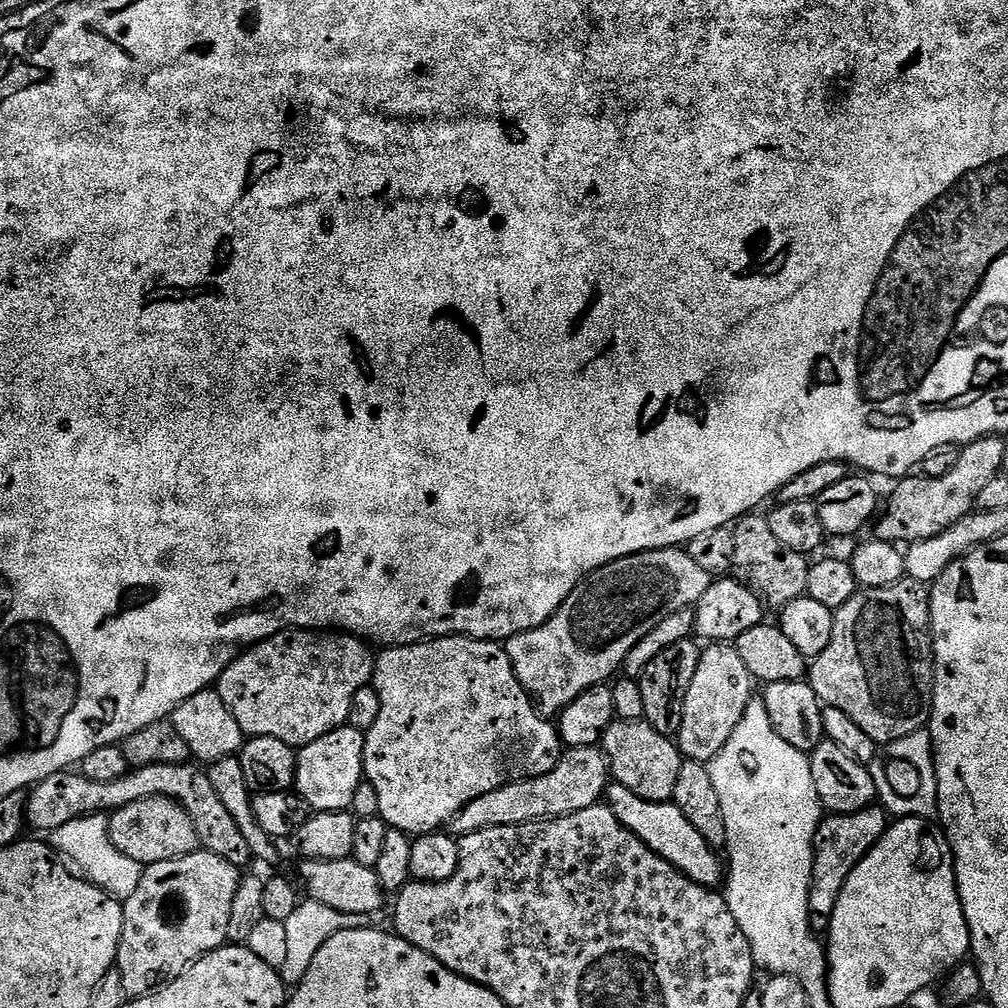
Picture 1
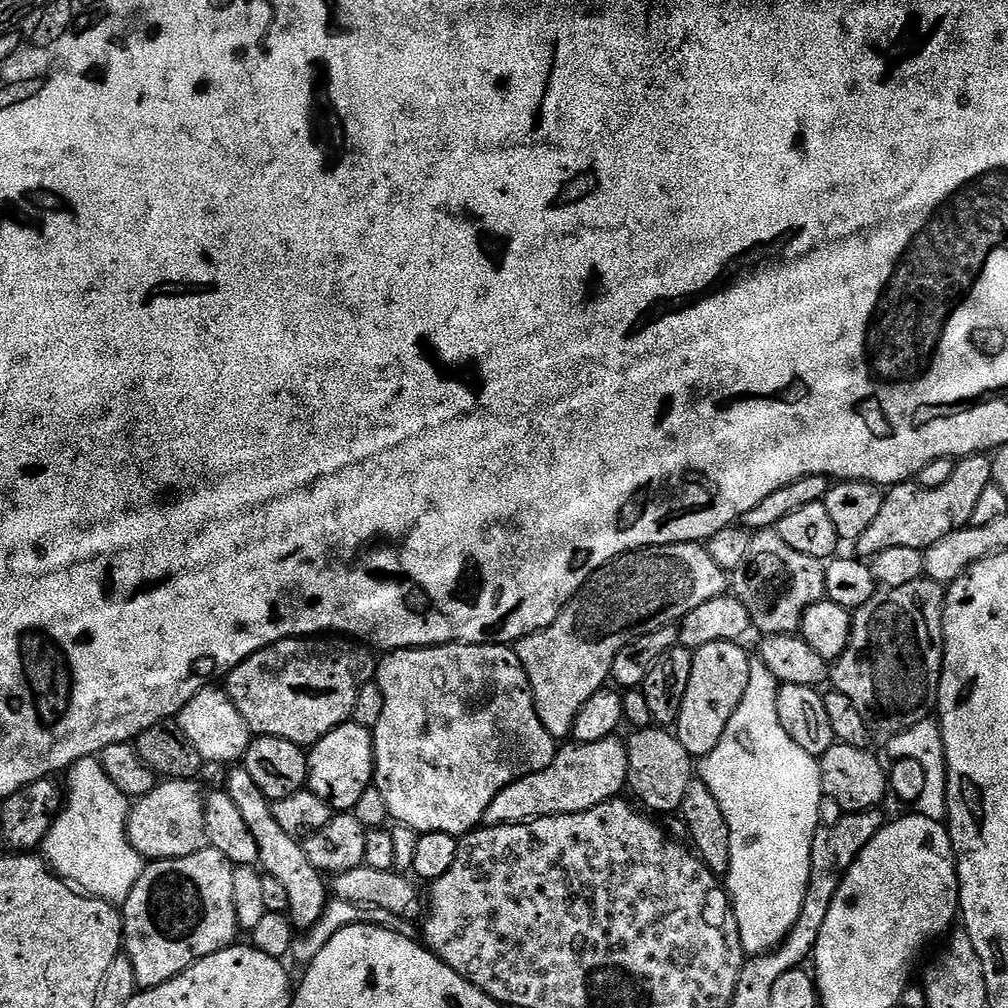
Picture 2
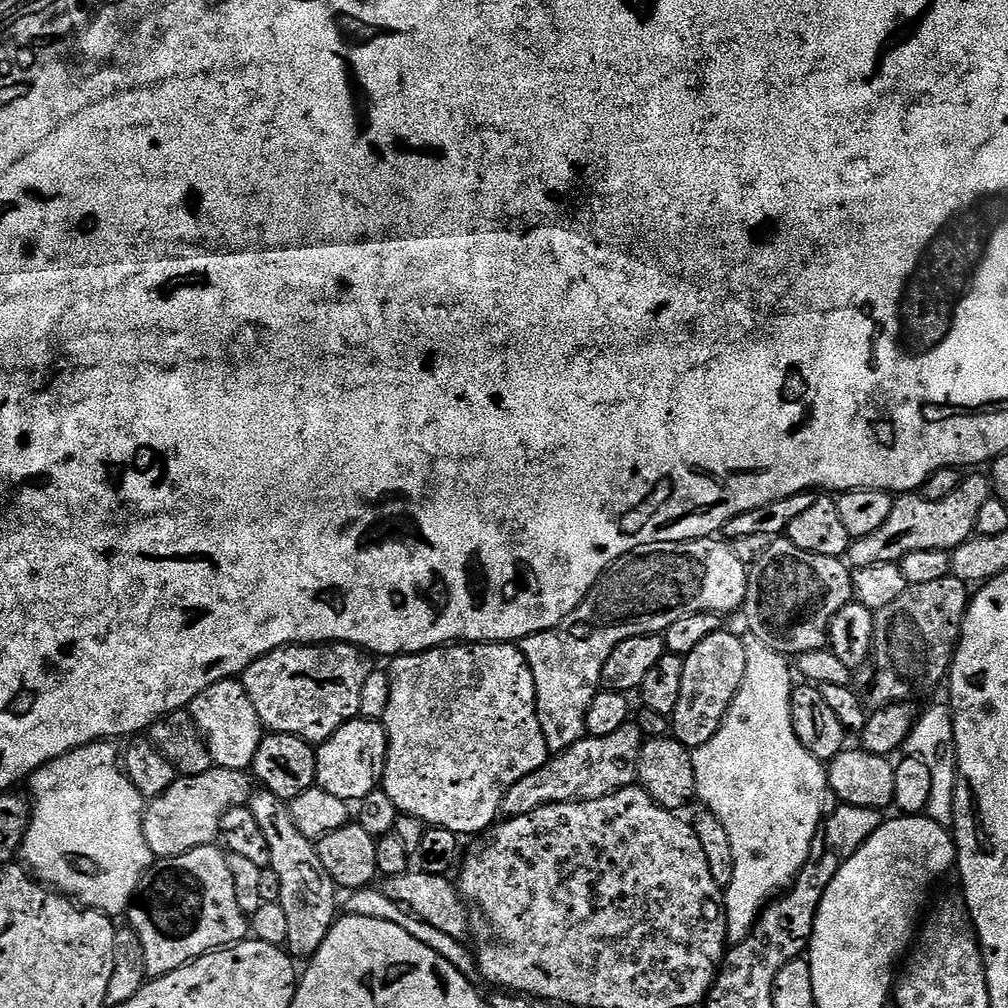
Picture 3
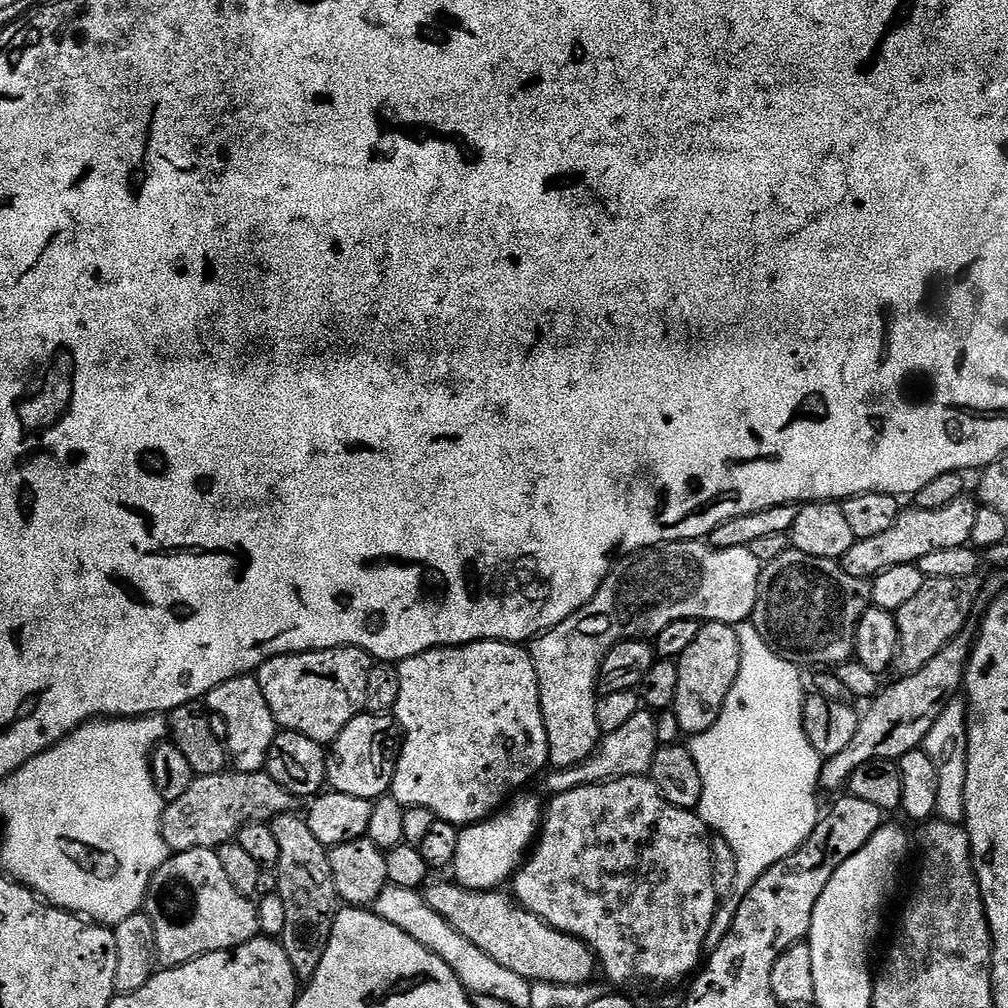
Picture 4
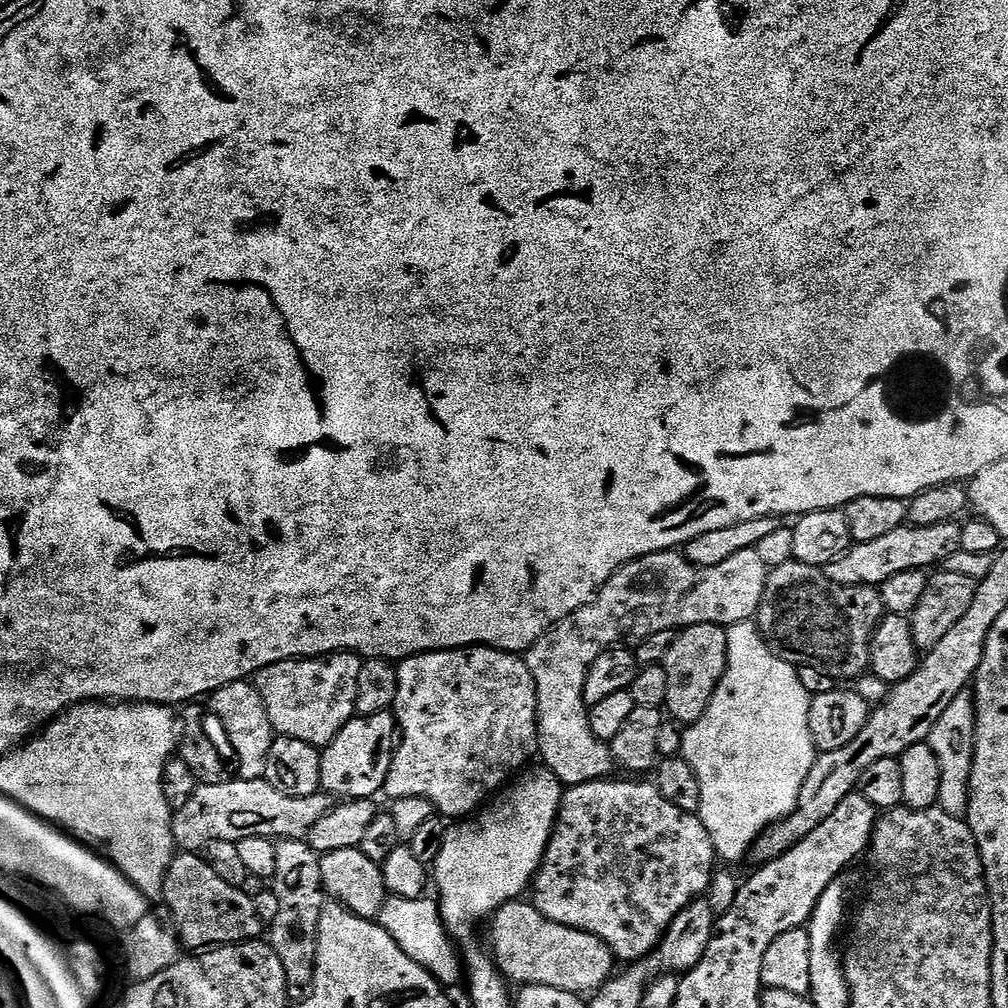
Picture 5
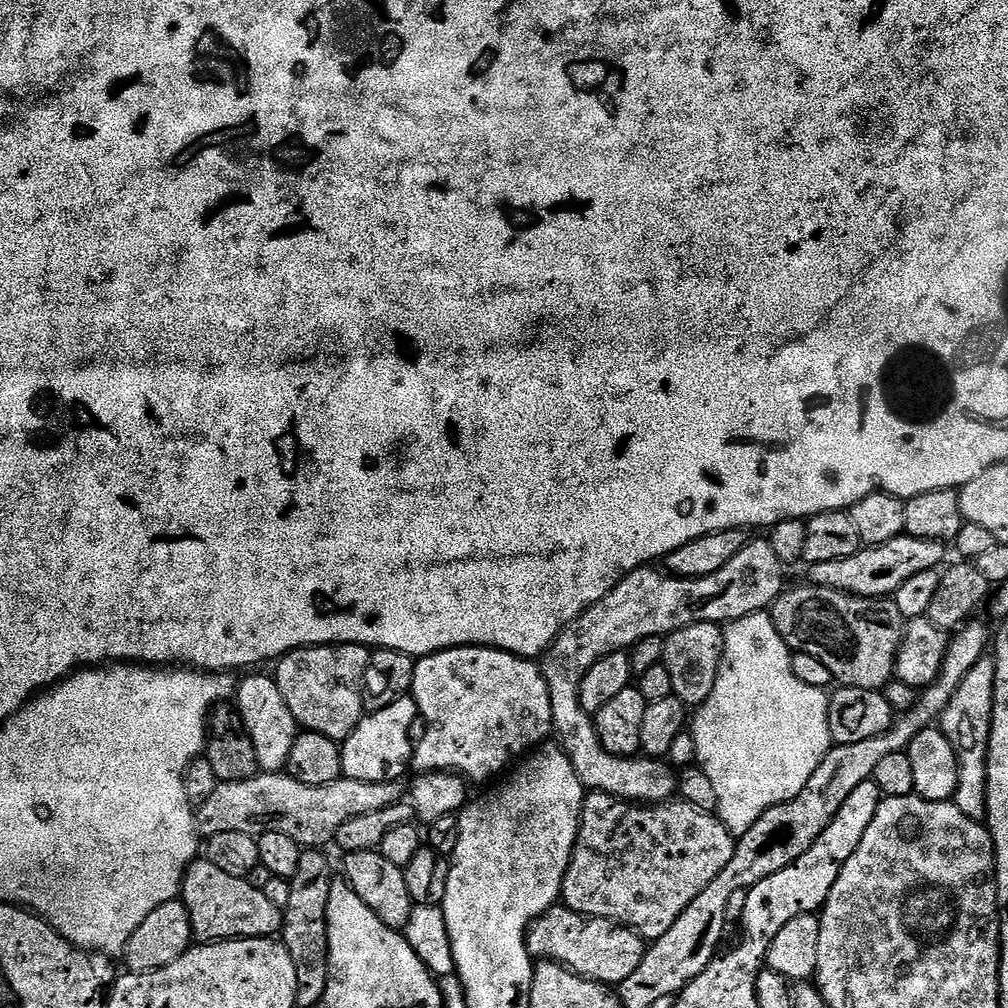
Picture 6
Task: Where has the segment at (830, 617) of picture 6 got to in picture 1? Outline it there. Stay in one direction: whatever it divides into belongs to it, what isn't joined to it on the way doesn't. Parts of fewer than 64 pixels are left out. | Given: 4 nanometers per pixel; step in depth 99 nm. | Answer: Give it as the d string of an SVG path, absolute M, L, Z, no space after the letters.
M767 515L741 516L735 521L732 533L734 562L731 575L756 593L769 609L782 609L807 593L809 557L805 553L790 550L790 546L782 546L782 542L778 542L778 538L774 538L774 533L770 530Z

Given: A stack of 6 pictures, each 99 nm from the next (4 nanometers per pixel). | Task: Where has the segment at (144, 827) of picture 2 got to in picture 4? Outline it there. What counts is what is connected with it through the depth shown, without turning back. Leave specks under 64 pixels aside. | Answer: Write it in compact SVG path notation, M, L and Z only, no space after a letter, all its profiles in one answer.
M225 770L209 776L196 776L190 790L182 794L174 803L167 805L164 817L160 823L162 838L166 846L173 853L194 850L195 848L219 849L221 844L227 844L237 839L238 833L248 824L263 824L271 822L278 816L289 815L293 811L294 798L274 778L270 778L267 771L237 772Z

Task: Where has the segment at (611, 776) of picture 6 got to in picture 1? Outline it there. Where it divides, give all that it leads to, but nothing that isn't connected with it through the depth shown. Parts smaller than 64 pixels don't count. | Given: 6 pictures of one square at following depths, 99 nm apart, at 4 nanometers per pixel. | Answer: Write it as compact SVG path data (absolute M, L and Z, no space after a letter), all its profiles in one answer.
M680 546L655 548L612 560L597 572L590 573L545 624L519 632L506 641L514 674L541 716L559 717L562 709L570 706L578 694L599 684L608 684L621 671L626 654L630 654L630 650L634 650L658 622L670 618L670 614L678 614L678 610L695 606L712 582L713 577Z

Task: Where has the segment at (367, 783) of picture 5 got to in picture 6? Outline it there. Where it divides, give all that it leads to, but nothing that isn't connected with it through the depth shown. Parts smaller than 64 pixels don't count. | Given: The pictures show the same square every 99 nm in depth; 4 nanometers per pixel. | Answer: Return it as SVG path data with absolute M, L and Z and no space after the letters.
M411 695L399 696L390 706L365 715L360 724L342 742L342 776L345 780L358 782L382 782L391 784L399 781L404 771L409 771L414 751L412 727L418 724L416 702Z

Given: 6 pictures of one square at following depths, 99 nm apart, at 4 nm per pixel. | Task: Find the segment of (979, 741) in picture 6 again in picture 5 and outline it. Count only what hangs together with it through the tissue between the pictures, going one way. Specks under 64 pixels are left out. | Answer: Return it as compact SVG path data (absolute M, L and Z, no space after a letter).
M964 691L950 702L950 707L942 713L942 718L934 722L934 730L928 735L927 744L938 754L938 764L942 770L942 786L938 807L951 816L961 818L968 815L970 802L970 780L976 745L976 698L971 691Z

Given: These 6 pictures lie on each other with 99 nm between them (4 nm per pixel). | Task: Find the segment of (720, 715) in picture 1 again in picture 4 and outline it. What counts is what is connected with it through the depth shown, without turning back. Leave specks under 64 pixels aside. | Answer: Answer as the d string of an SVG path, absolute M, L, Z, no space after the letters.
M701 623L698 638L690 642L689 648L678 661L678 691L674 693L671 711L678 718L678 726L685 737L691 738L710 730L722 714L726 694L738 678L740 647L735 627L730 624Z

